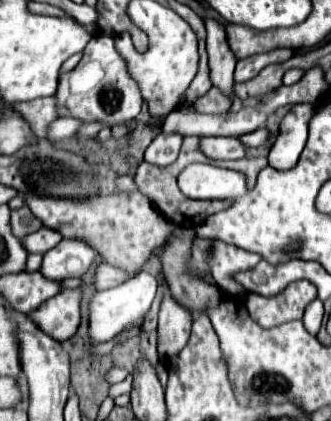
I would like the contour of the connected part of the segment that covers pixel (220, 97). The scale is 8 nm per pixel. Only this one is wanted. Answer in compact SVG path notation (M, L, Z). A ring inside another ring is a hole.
M212 87L206 95L202 95L192 103L192 109L204 113L218 113L218 111L228 111L230 105L232 105L230 97L226 97L218 87Z

